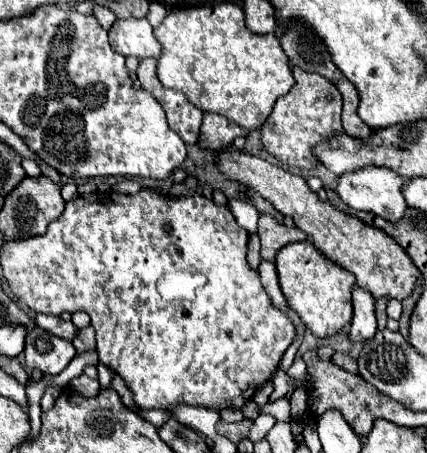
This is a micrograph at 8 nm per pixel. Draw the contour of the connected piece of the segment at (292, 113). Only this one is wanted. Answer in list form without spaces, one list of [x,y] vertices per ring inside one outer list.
[[[293,68],[295,84],[287,96],[281,96],[267,122],[261,126],[261,138],[271,156],[275,156],[281,164],[311,168],[317,166],[317,158],[313,156],[313,144],[319,144],[327,136],[335,136],[343,132],[341,128],[341,94],[339,90],[323,76],[303,72],[301,68]]]

